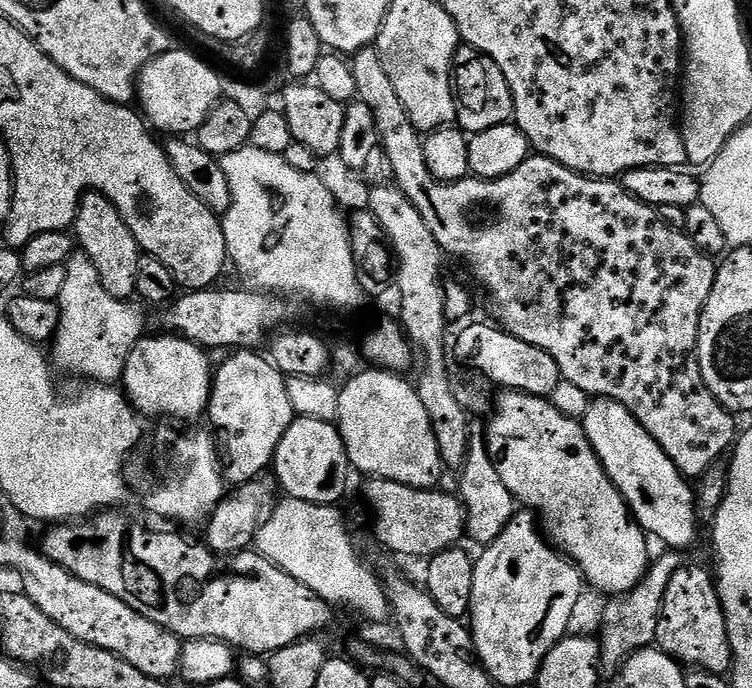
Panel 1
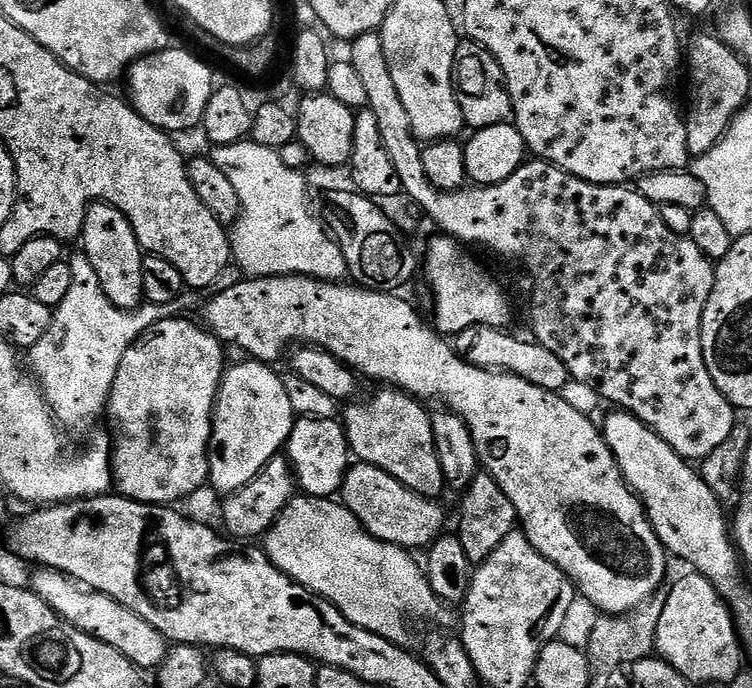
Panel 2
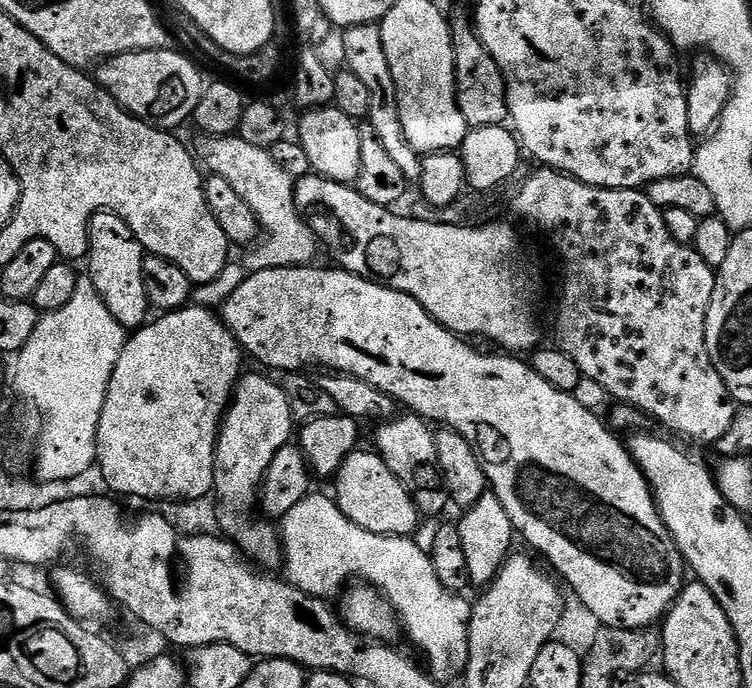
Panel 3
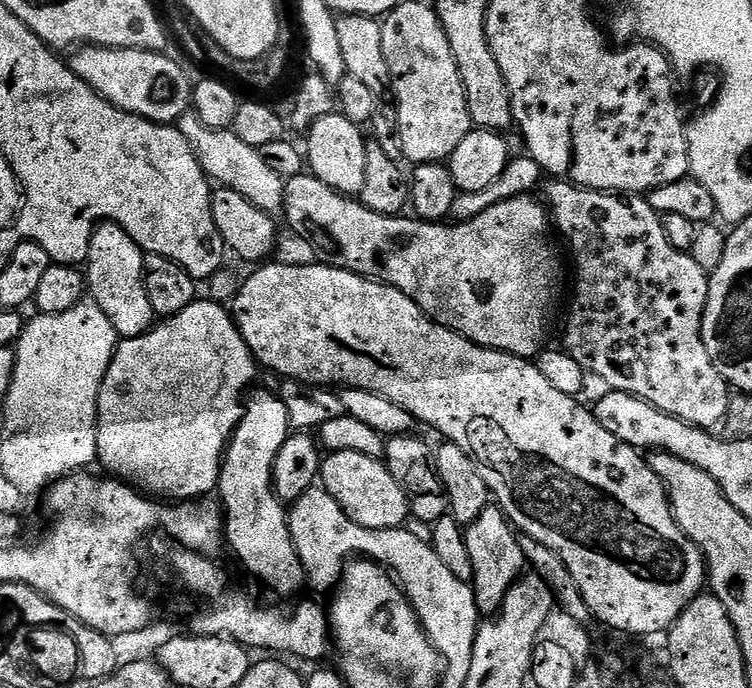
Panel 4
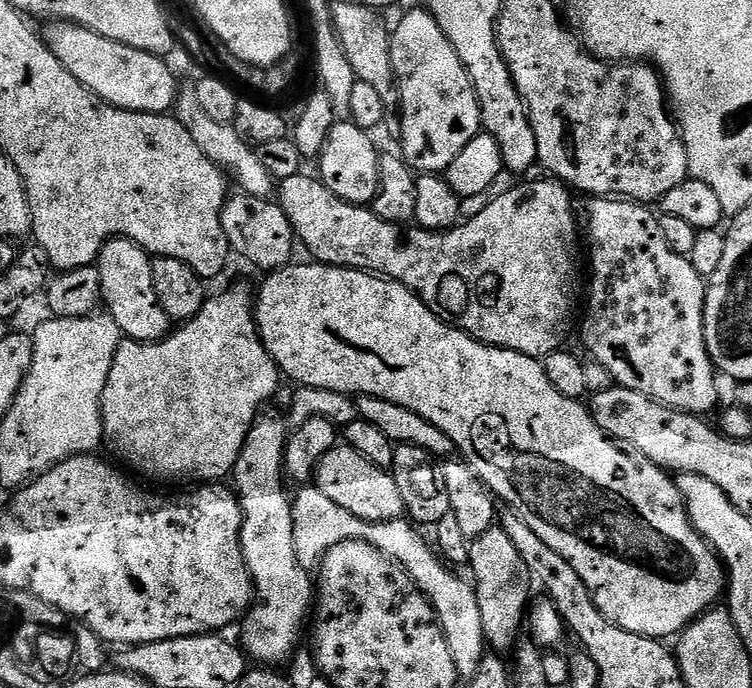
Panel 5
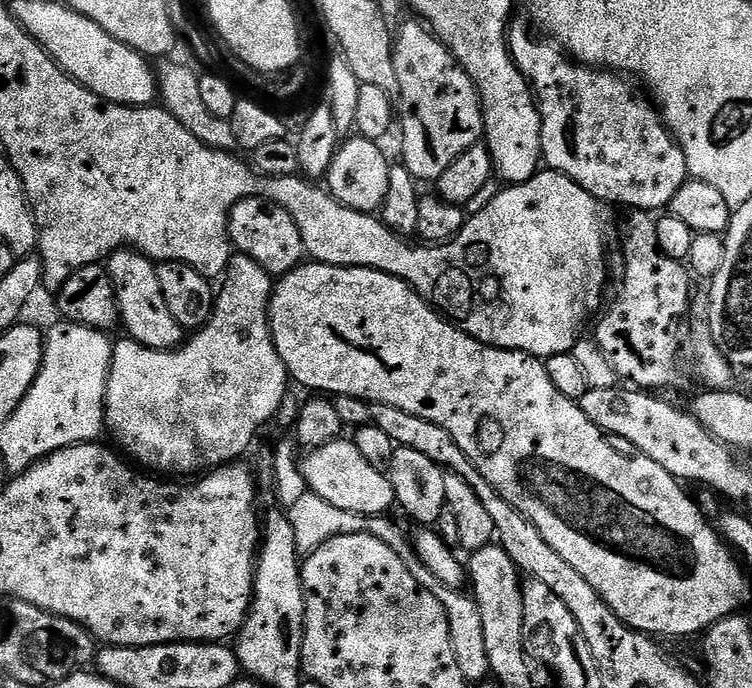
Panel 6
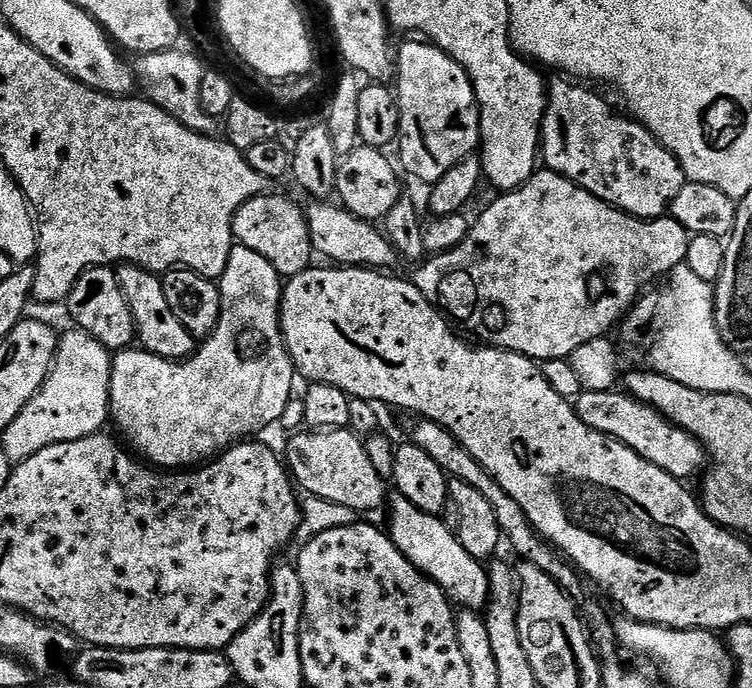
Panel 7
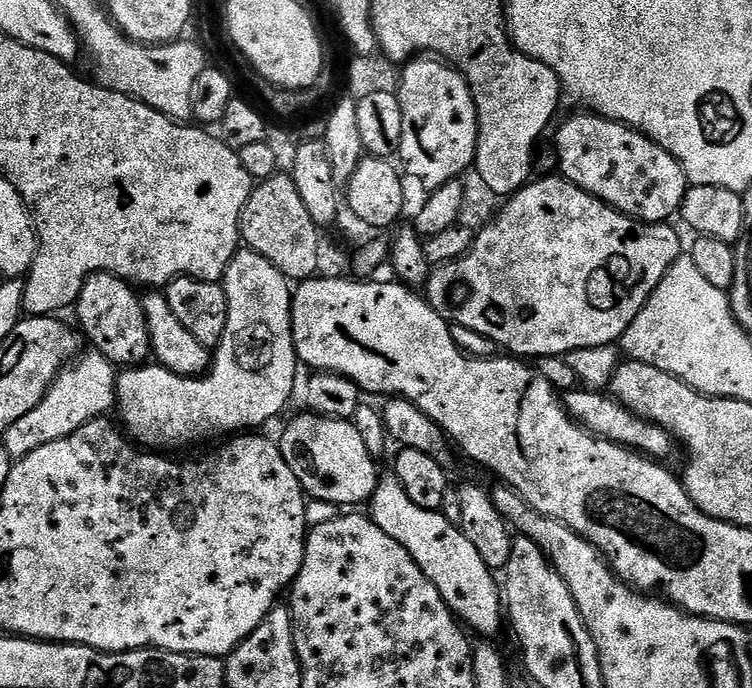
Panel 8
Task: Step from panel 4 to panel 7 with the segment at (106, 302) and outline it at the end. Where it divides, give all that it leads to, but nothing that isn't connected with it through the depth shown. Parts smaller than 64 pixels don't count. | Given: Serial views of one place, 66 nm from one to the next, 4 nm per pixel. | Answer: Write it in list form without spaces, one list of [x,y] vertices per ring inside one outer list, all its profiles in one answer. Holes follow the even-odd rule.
[[[122,264],[115,269],[116,280],[124,291],[126,302],[134,314],[136,340],[143,351],[167,360],[187,360],[198,347],[197,337],[191,336],[178,322],[178,318],[170,311],[166,303],[163,279],[155,272],[148,272],[137,264]]]

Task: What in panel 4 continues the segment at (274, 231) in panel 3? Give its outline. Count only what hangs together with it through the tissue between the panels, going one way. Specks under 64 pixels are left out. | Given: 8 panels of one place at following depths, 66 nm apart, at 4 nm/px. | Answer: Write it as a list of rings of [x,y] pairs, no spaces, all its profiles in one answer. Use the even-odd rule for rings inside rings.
[[[192,110],[180,117],[178,127],[209,181],[232,188],[250,202],[254,202],[254,206],[258,206],[263,212],[276,214],[276,211],[279,213],[283,209],[286,182],[278,174],[274,174],[270,166],[266,166],[266,158],[262,158],[260,149],[246,146],[246,142],[242,142],[242,138],[238,138],[231,130],[214,130],[206,126],[206,122],[202,122],[202,118],[198,118]]]

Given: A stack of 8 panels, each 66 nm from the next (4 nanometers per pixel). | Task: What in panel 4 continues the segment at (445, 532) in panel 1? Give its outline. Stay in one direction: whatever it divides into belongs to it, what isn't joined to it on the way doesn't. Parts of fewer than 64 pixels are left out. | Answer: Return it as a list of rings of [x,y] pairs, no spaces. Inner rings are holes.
[[[353,448],[331,451],[323,457],[319,483],[358,526],[370,530],[390,530],[409,523],[408,494],[392,477],[392,470],[384,460],[375,460],[373,456],[356,452]]]

